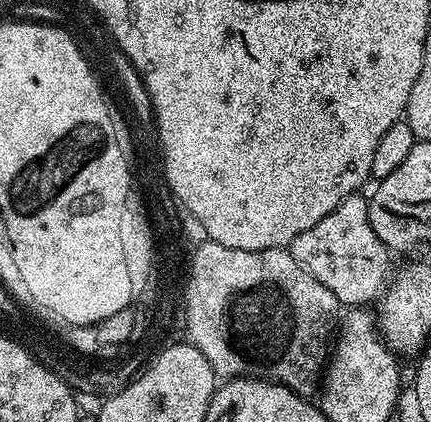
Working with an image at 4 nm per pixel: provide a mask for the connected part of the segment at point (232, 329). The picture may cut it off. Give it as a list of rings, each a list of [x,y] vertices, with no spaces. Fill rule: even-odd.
[[[207,241],[192,252],[193,259],[187,263],[187,270],[193,275],[189,288],[189,314],[195,314],[191,324],[195,326],[197,348],[207,356],[213,373],[225,380],[264,378],[266,382],[278,382],[302,396],[316,395],[318,379],[326,368],[331,339],[339,322],[339,303],[334,294],[327,292],[327,288],[303,269],[285,248],[236,250]]]

